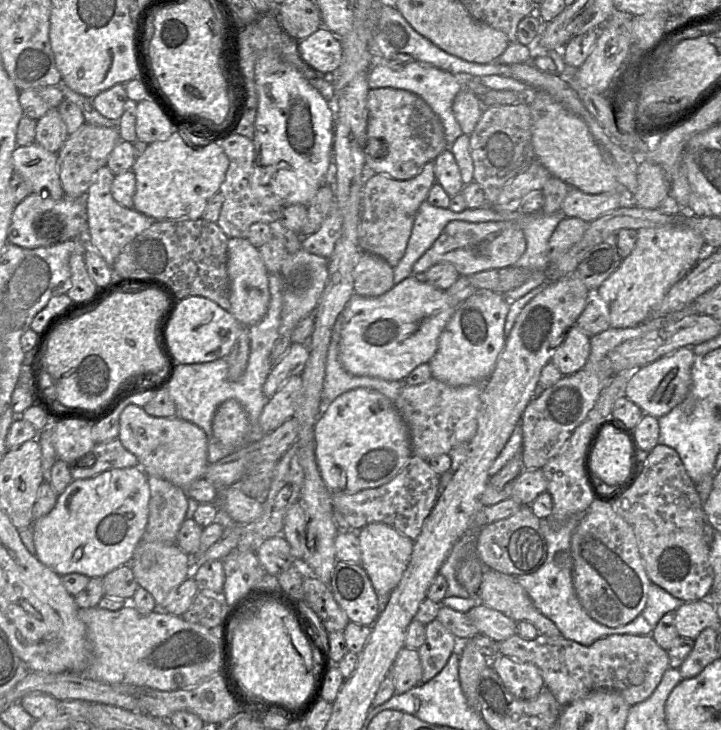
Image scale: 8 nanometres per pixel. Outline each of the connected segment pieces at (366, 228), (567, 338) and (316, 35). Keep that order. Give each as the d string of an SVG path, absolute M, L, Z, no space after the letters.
M434 161L427 162L420 173L409 180L396 180L369 173L362 192L362 211L359 226L359 245L368 252L385 259L396 267L403 258L411 236L415 215L436 183Z
M576 324L567 330L550 360L563 376L573 375L585 366L590 354L590 338Z
M325 26L298 40L298 51L303 61L322 73L335 71L342 61L342 41Z

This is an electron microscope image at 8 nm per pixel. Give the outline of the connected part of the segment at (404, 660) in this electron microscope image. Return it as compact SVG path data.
M403 647L389 671L395 694L403 694L417 686L422 678L422 665L418 650Z

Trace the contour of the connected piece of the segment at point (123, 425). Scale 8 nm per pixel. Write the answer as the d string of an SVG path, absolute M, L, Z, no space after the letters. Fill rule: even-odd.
M127 406L119 417L118 439L134 454L138 465L147 476L156 476L181 488L204 477L208 440L197 425L184 419L148 415L142 407Z

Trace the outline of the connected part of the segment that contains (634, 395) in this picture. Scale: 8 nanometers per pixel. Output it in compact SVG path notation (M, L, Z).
M684 346L632 373L625 388L625 396L635 403L644 414L660 418L669 413L687 396L691 385L691 369L697 360L692 347Z

